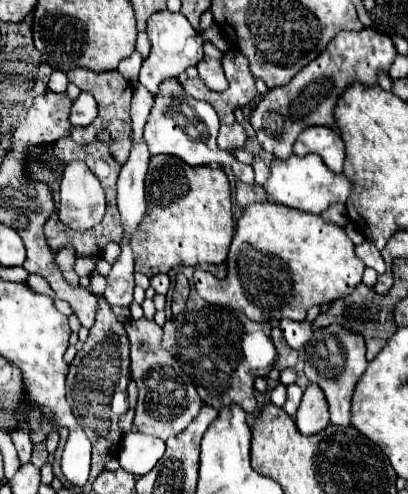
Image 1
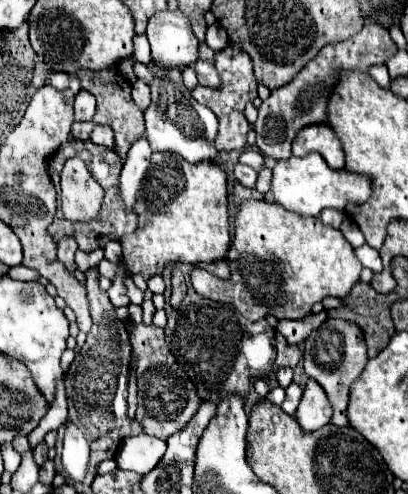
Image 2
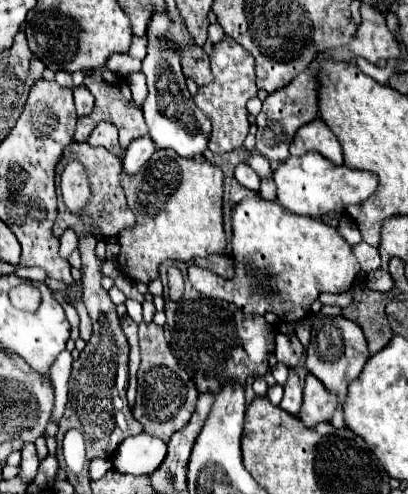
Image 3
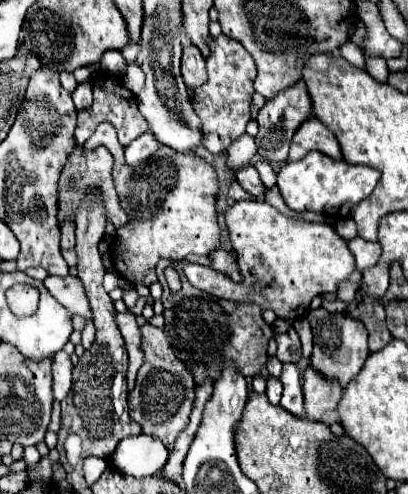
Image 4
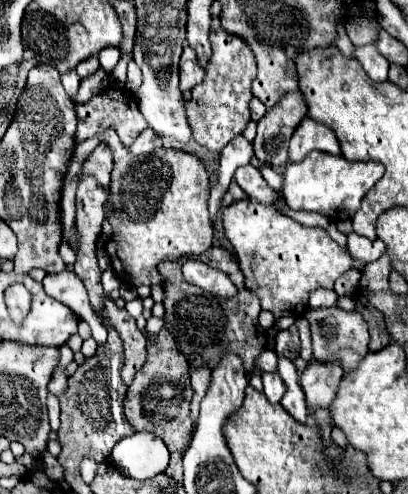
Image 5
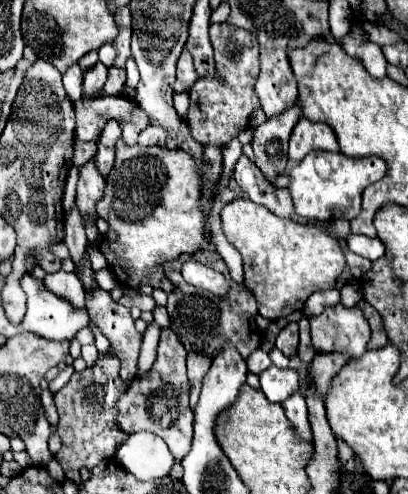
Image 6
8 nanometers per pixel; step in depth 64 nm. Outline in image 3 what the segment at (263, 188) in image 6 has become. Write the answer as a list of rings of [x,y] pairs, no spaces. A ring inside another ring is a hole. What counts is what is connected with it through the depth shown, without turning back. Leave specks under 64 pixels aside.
[[[238,164],[236,166],[236,180],[240,180],[240,184],[250,188],[250,190],[258,190],[258,184],[260,184],[258,174],[248,164]]]

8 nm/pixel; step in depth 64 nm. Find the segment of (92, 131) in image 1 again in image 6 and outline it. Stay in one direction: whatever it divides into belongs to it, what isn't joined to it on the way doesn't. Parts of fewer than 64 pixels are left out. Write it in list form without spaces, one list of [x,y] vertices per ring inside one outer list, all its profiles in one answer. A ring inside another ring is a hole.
[[[100,96],[74,102],[76,130],[104,130],[108,120],[118,120],[122,140],[128,146],[136,144],[138,134],[148,126],[148,118],[140,106],[124,96]]]

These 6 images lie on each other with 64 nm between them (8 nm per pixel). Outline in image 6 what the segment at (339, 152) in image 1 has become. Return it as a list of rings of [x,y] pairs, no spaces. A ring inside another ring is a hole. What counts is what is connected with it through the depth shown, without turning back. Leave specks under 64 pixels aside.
[[[302,118],[290,136],[290,152],[294,164],[298,164],[306,154],[314,150],[326,150],[326,152],[340,152],[338,140],[334,130],[328,124],[322,122],[310,122]]]

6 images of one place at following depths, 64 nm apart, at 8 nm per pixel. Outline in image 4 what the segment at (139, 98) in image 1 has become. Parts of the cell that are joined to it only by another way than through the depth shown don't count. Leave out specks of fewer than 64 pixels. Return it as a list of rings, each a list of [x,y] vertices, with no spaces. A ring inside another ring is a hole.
[[[130,64],[126,76],[124,76],[124,84],[128,84],[128,90],[132,90],[134,94],[140,94],[144,88],[144,72],[140,72],[140,66]]]

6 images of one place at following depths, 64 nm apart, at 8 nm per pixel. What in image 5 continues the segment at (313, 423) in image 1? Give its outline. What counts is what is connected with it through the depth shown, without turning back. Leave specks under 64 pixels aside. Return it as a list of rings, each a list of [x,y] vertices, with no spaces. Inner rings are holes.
[[[312,360],[306,366],[306,370],[300,374],[300,384],[306,394],[306,404],[310,414],[320,408],[324,410],[330,408],[330,404],[336,398],[340,380],[342,372],[340,368],[336,368],[336,364],[332,364],[332,368],[322,368],[322,364],[316,364],[316,360]]]

